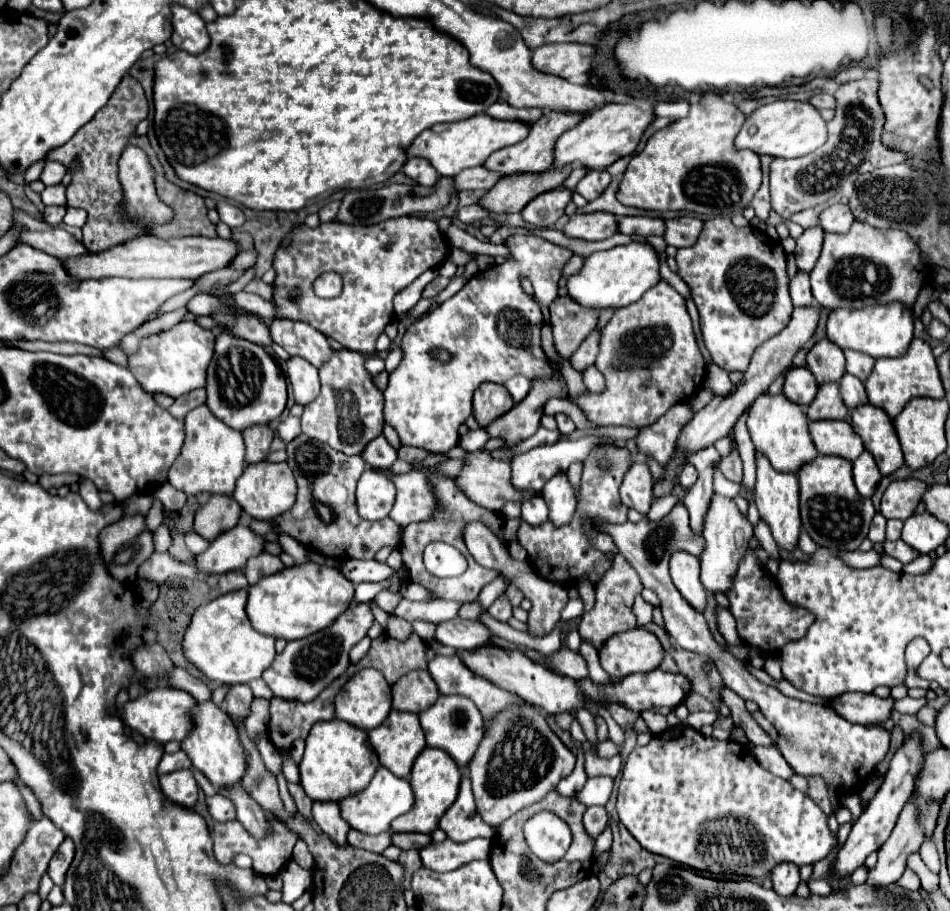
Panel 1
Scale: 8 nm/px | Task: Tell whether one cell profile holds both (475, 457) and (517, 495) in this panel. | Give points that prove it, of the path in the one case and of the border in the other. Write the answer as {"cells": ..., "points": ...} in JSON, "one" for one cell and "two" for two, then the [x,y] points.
{"cells":"one","points":[[516,496]]}

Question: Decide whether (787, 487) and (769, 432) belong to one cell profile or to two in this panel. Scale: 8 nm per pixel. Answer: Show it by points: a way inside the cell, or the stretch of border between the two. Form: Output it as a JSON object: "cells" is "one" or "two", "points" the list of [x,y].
{"cells":"two","points":[[757,453],[766,456],[766,458],[768,458],[768,460],[770,461],[770,464],[772,464],[772,466],[778,472],[784,474],[797,475]]}

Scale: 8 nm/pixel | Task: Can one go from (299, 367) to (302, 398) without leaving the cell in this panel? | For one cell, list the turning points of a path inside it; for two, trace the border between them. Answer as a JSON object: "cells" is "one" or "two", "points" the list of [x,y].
{"cells":"one","points":[[299,385]]}

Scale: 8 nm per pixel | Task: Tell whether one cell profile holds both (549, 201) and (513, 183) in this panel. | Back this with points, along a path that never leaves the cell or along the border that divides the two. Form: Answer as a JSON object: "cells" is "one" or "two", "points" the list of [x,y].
{"cells":"two","points":[[521,213],[524,206],[536,198],[536,196],[562,185]]}

